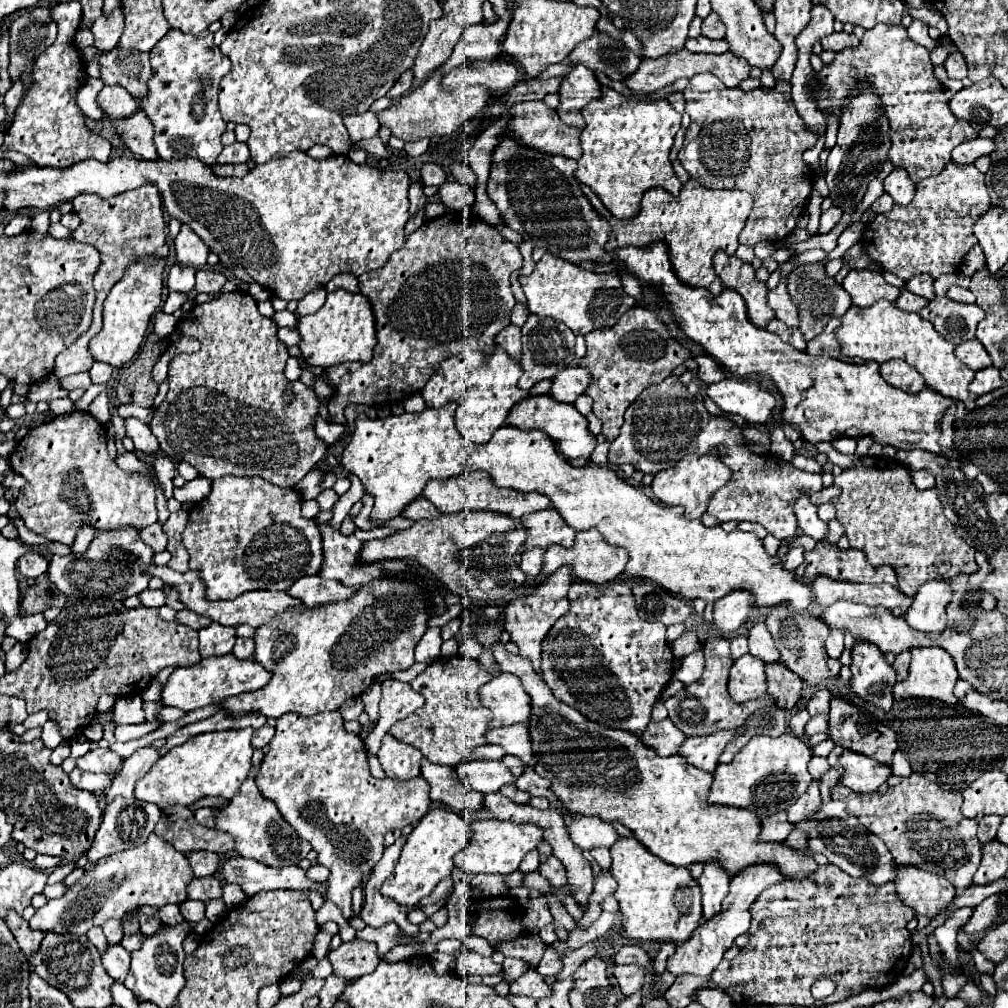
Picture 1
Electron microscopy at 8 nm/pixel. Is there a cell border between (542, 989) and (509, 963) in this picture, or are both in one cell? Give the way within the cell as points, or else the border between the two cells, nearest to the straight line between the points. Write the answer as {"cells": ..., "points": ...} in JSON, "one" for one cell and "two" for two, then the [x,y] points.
{"cells":"two","points":[[509,982],[516,980],[517,978],[519,978],[519,976],[524,975],[526,971],[529,971],[529,968]]}

